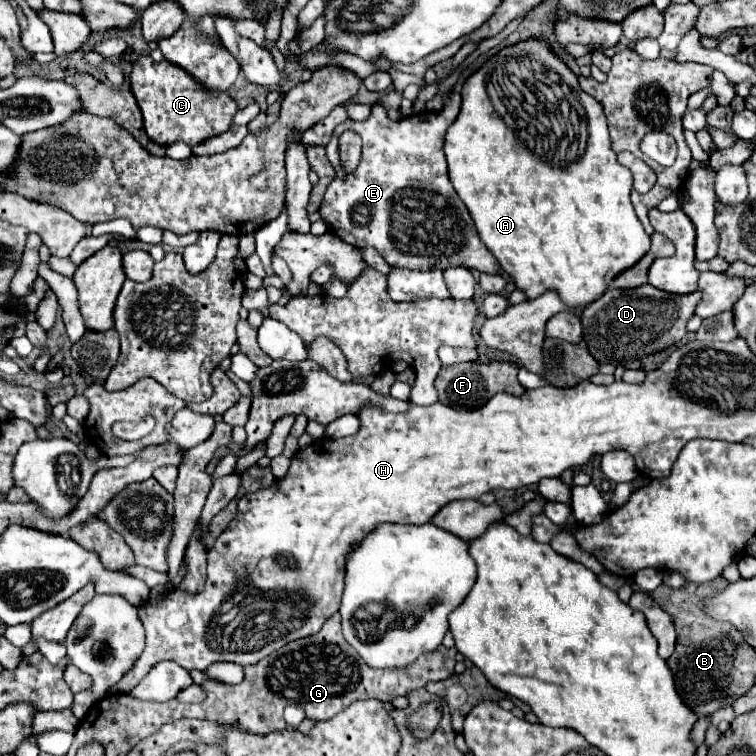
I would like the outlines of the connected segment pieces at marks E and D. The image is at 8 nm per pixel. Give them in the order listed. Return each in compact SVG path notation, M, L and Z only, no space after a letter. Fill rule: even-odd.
M452 91L444 103L444 109L438 113L422 111L418 115L410 115L400 121L390 121L386 109L374 103L370 119L366 121L348 119L342 125L338 125L338 129L334 129L334 137L326 145L326 155L332 167L336 169L336 177L326 189L324 201L320 205L320 215L328 223L330 231L354 247L374 247L386 259L388 265L398 265L416 271L426 271L432 267L438 269L466 267L466 269L476 269L496 275L500 271L500 263L478 237L476 225L466 205L454 191L446 171L442 143L444 143L444 133L448 125L458 117L458 111L460 111L460 95ZM344 131L356 131L364 143L362 159L354 173L344 173L338 161L338 137Z
M648 283L634 289L608 289L598 301L590 303L580 313L584 341L598 363L628 367L646 355L676 345L686 335L686 323L696 313L700 297L700 289L688 295L674 295Z

